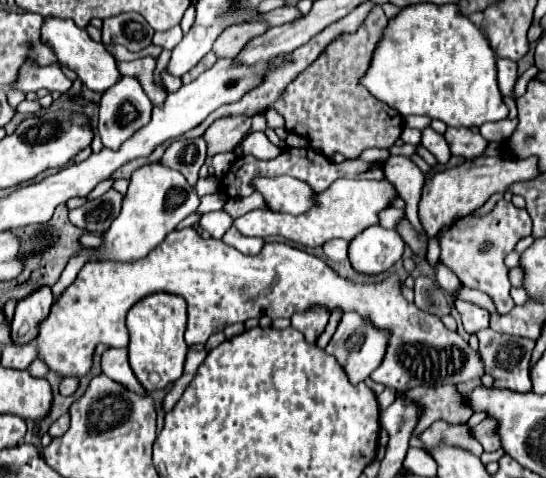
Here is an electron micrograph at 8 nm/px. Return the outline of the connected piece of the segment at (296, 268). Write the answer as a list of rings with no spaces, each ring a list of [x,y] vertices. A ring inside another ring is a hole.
[[[176,229],[176,231],[168,233],[168,237],[166,237],[156,249],[152,249],[152,253],[148,253],[144,259],[138,259],[138,261],[128,261],[128,263],[88,261],[88,263],[80,269],[76,281],[74,281],[68,289],[64,289],[60,297],[54,299],[48,317],[46,317],[44,321],[40,321],[40,325],[38,325],[38,337],[34,337],[34,343],[36,343],[36,347],[38,347],[38,357],[48,365],[48,369],[50,369],[52,373],[56,373],[56,375],[60,375],[60,377],[70,377],[70,375],[74,375],[74,377],[84,377],[84,375],[90,371],[90,367],[92,367],[92,355],[94,355],[96,345],[100,345],[100,343],[106,343],[106,345],[110,345],[110,347],[126,347],[126,345],[128,345],[128,331],[126,331],[126,323],[124,323],[126,311],[128,311],[136,301],[140,301],[142,297],[152,295],[152,293],[158,293],[158,291],[174,293],[174,295],[180,295],[180,297],[186,299],[186,303],[188,303],[186,343],[188,343],[188,345],[194,345],[194,343],[204,345],[206,339],[208,339],[212,333],[218,333],[218,331],[222,331],[226,325],[232,325],[232,323],[238,323],[238,321],[246,321],[246,319],[250,319],[250,317],[262,317],[264,313],[270,313],[268,317],[272,317],[272,319],[278,319],[278,317],[292,317],[292,313],[304,311],[304,309],[308,309],[310,305],[324,305],[324,307],[328,307],[328,309],[340,307],[342,311],[358,311],[360,315],[368,317],[374,325],[386,327],[386,329],[392,331],[390,343],[388,343],[388,351],[386,351],[386,355],[384,355],[384,361],[382,361],[382,365],[380,365],[370,377],[372,377],[376,383],[384,383],[386,387],[390,387],[390,389],[394,389],[394,391],[406,391],[406,389],[412,389],[412,387],[416,387],[416,385],[444,385],[444,383],[458,385],[458,383],[464,383],[464,381],[470,381],[470,379],[482,379],[482,375],[484,375],[484,361],[482,361],[482,357],[478,355],[478,351],[474,351],[474,349],[468,345],[468,341],[464,341],[464,339],[458,335],[458,331],[446,329],[446,327],[442,325],[440,317],[430,315],[430,313],[422,313],[414,303],[408,303],[408,301],[402,297],[402,293],[400,293],[400,285],[398,285],[398,279],[396,279],[396,277],[390,277],[390,279],[386,279],[386,281],[382,281],[382,283],[352,283],[352,281],[348,281],[348,279],[338,277],[322,259],[318,259],[318,257],[314,257],[314,255],[302,251],[302,249],[296,249],[296,247],[292,247],[292,245],[288,245],[288,243],[266,243],[258,255],[244,255],[244,253],[240,253],[238,249],[232,249],[230,245],[226,245],[222,239],[212,239],[212,237],[210,237],[210,239],[204,239],[204,237],[200,237],[200,233],[194,231],[194,229],[180,229],[180,231]]]

